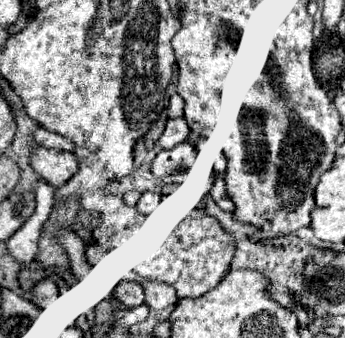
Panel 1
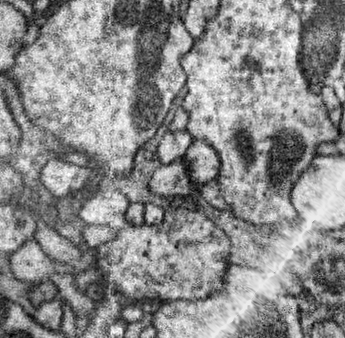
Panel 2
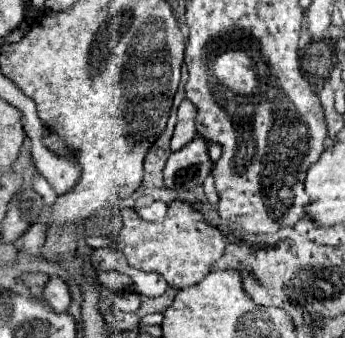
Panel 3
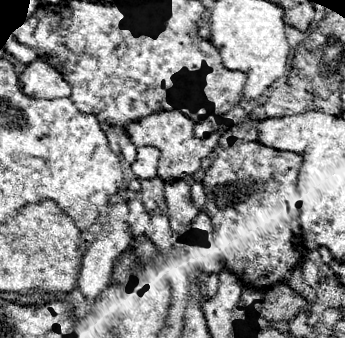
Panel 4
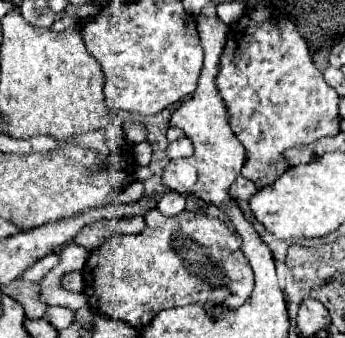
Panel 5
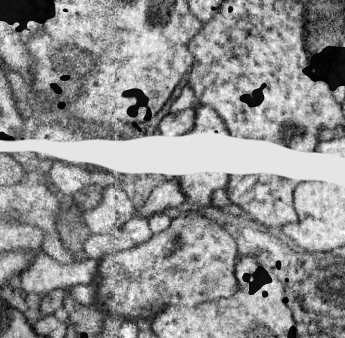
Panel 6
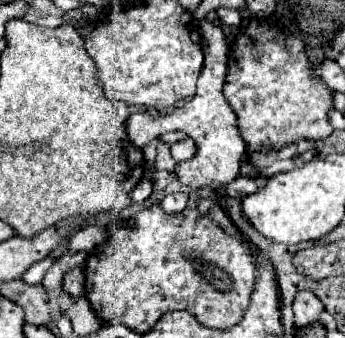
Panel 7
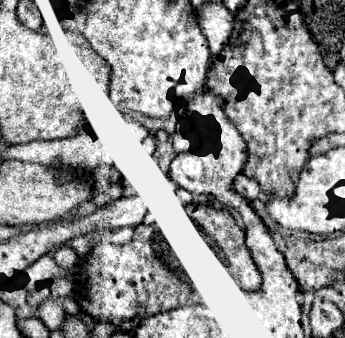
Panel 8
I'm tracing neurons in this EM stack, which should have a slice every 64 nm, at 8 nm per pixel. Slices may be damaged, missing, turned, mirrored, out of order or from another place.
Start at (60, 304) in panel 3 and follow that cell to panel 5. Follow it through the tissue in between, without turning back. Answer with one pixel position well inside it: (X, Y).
(44, 336)

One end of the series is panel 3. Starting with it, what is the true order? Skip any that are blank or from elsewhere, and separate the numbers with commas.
3, 1, 2, 6, 4, 8, 5, 7

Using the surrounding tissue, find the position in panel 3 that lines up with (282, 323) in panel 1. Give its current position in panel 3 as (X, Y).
(278, 320)

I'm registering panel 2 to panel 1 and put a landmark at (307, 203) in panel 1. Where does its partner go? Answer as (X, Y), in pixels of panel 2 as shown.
(292, 201)

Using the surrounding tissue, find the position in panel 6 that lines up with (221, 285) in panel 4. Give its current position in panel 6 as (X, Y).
(79, 267)

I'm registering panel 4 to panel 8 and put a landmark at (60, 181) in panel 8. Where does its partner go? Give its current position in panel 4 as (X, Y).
(130, 267)

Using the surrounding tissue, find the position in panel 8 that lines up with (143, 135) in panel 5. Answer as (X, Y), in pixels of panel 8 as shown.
(153, 128)

